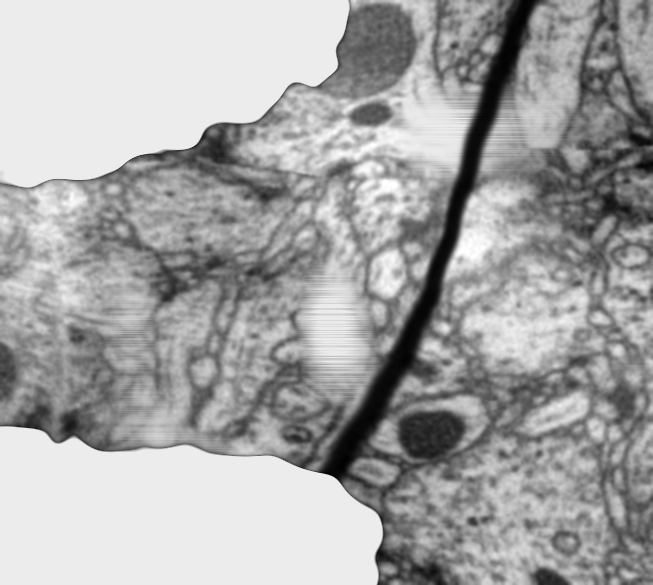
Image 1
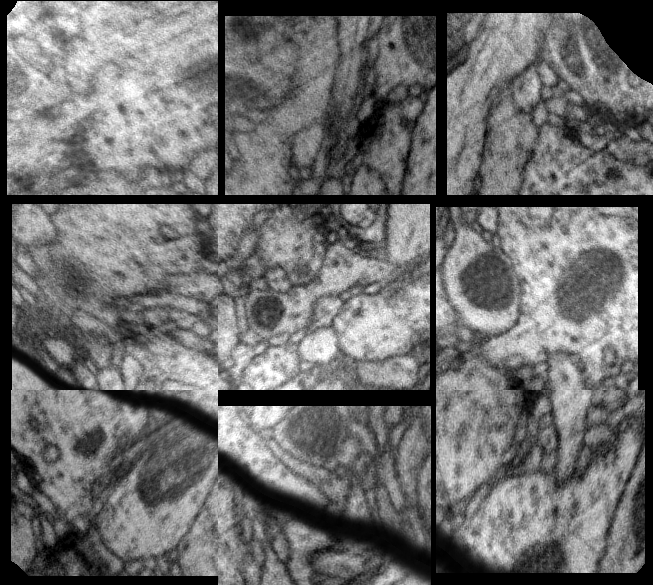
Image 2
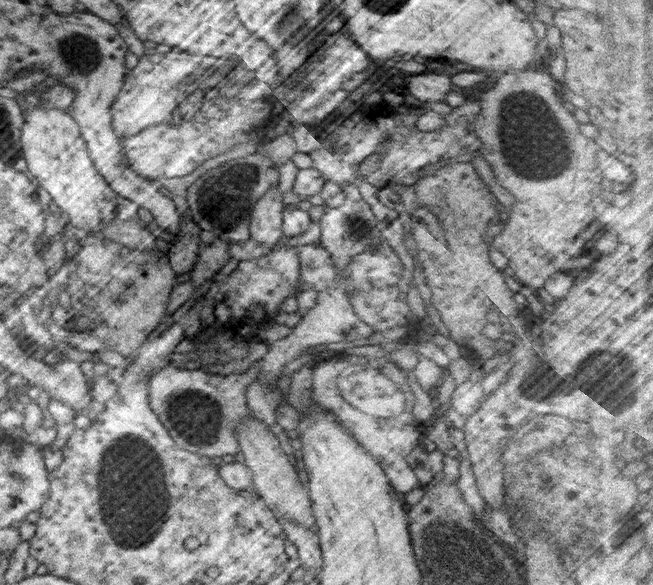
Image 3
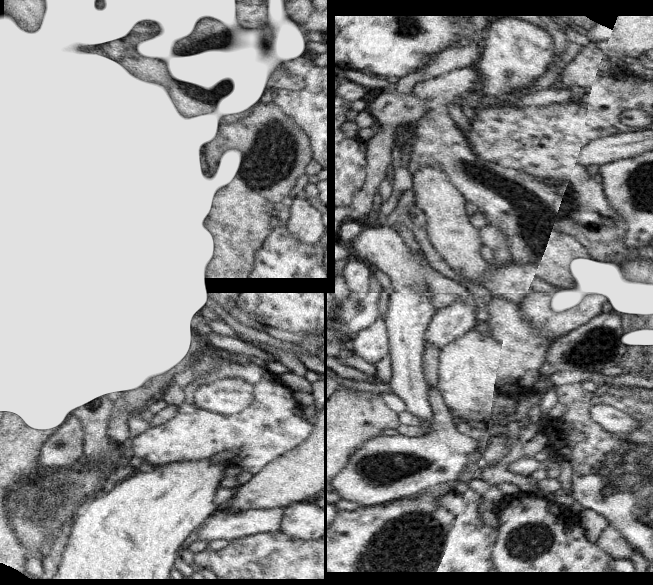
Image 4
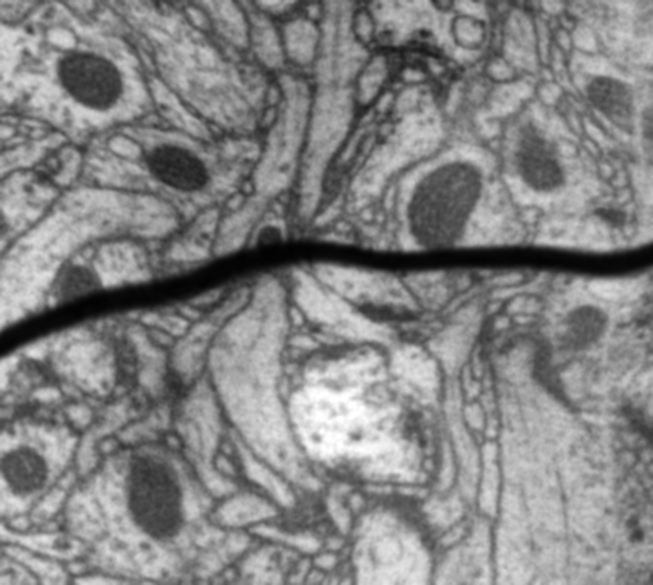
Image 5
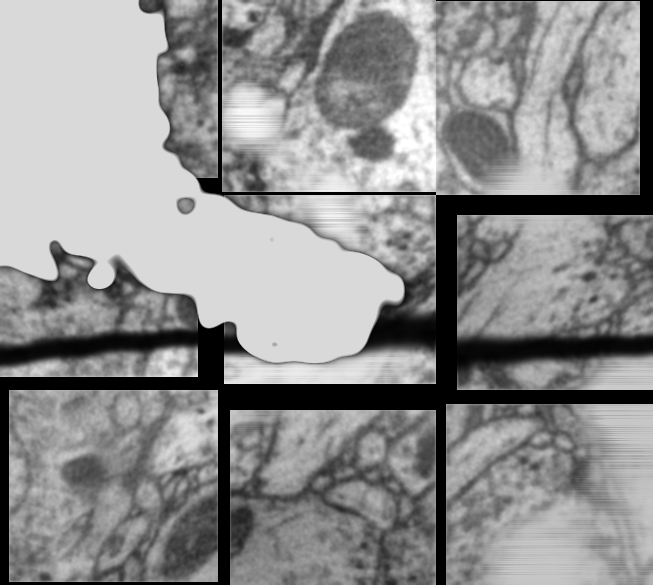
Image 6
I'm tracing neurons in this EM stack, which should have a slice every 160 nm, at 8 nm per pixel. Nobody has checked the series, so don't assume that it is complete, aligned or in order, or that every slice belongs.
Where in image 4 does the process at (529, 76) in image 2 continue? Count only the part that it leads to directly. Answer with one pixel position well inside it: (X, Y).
(225, 526)

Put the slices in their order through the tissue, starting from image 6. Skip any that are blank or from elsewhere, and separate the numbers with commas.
6, 1, 2, 3, 4, 5

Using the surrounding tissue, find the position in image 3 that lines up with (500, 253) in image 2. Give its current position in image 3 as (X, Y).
(213, 460)

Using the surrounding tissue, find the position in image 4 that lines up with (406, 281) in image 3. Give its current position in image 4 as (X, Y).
(238, 265)

